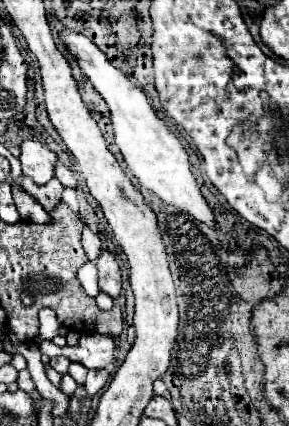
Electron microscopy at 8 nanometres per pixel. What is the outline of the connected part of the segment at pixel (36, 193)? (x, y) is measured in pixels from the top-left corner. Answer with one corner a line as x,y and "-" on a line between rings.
21,176
21,178
17,180
17,184
19,184
27,194
31,194
33,198
37,198
45,210
53,210
53,206
57,204
57,200
61,200
61,196
63,196
63,186
61,186
61,182
59,182
57,178
49,180
49,182
43,184
43,186
37,186
37,184
31,182
31,178

